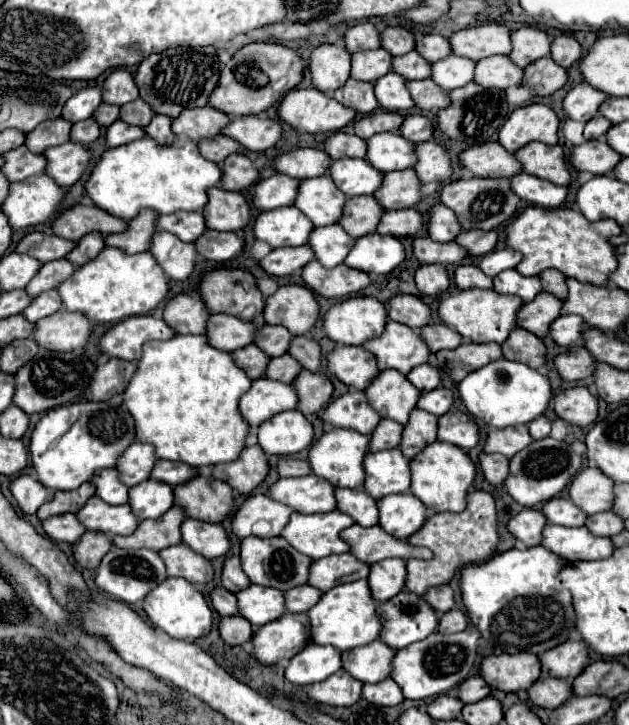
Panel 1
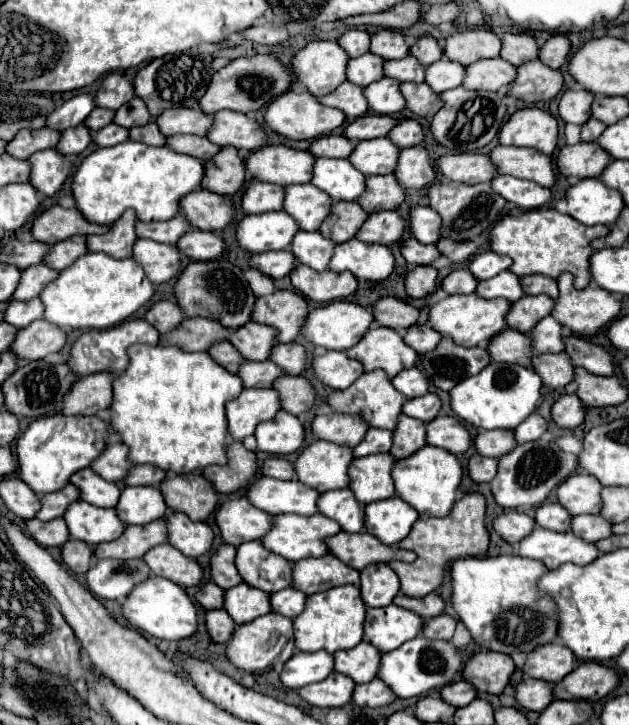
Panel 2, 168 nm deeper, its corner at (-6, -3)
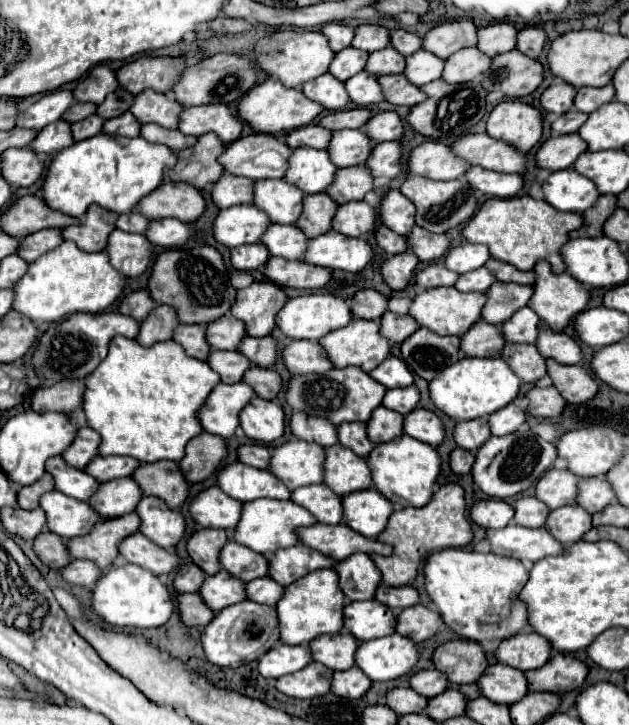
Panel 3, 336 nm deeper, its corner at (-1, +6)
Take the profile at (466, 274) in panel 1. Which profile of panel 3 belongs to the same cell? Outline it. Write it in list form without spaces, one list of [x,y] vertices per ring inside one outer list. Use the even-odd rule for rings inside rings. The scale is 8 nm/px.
[[[428,265],[426,269],[416,273],[414,285],[430,289],[430,287],[440,287],[440,285],[452,285],[456,283],[456,279],[458,279],[458,273],[446,271],[446,267],[442,265]]]

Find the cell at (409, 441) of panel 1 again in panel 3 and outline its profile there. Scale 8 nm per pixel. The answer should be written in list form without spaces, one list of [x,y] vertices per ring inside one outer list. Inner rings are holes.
[[[376,407],[366,423],[366,435],[372,443],[386,443],[402,435],[402,415],[386,407]]]

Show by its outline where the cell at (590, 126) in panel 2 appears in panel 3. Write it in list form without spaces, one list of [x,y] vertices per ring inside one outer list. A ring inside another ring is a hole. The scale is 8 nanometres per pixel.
[[[566,111],[564,115],[560,115],[554,123],[552,123],[552,133],[554,135],[562,135],[562,133],[576,133],[582,123],[586,123],[588,115],[586,113],[580,113],[580,111]]]

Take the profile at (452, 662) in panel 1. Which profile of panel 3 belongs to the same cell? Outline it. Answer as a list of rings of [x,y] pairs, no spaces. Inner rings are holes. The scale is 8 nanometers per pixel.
[[[392,633],[358,643],[354,659],[356,667],[372,681],[392,681],[412,669],[418,659],[418,647],[410,639]]]

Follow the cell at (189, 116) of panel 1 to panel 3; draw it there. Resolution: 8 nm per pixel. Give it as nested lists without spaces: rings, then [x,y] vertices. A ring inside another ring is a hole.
[[[142,91],[134,97],[130,105],[130,113],[140,123],[158,123],[168,129],[176,129],[178,115],[182,111],[182,105],[176,103],[174,97],[166,93],[154,93],[154,91]]]

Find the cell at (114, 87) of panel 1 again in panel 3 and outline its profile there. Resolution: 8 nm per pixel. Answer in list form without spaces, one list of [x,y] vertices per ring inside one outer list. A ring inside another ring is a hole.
[[[96,65],[88,71],[88,75],[76,85],[74,99],[76,101],[90,101],[100,105],[108,93],[114,93],[118,89],[116,75],[110,67],[106,65]]]

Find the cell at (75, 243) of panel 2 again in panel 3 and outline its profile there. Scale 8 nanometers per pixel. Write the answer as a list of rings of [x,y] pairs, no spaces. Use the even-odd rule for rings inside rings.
[[[42,229],[32,235],[26,235],[26,239],[20,239],[16,255],[20,255],[24,261],[32,263],[34,259],[38,259],[38,255],[54,249],[60,243],[62,243],[60,229]]]

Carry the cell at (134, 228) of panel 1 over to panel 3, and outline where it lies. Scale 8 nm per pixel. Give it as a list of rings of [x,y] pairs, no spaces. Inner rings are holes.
[[[88,207],[86,219],[80,225],[64,227],[60,231],[62,239],[70,239],[82,251],[102,251],[106,247],[106,239],[110,231],[114,231],[114,221],[118,213],[102,209],[102,207]]]

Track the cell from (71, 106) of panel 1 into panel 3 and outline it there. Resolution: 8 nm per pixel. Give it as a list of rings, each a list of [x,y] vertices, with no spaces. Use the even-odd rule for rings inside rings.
[[[58,89],[52,93],[46,93],[40,101],[32,103],[24,113],[18,113],[16,127],[26,127],[26,129],[36,129],[40,131],[48,123],[54,123],[62,117],[62,113],[74,103],[72,91]]]

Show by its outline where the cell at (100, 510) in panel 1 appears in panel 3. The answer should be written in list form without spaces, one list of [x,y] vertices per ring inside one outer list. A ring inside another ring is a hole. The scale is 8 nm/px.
[[[48,491],[40,497],[40,507],[46,513],[48,529],[62,539],[72,539],[90,533],[90,527],[98,521],[98,513],[88,507],[86,501],[78,501],[62,495],[60,491]]]

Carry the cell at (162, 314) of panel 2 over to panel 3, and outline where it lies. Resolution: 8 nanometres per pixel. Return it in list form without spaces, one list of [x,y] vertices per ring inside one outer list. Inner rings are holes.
[[[140,289],[140,291],[134,291],[134,293],[126,295],[126,297],[120,301],[118,311],[120,311],[122,315],[134,317],[136,321],[142,321],[142,319],[146,319],[146,315],[150,313],[150,309],[152,309],[154,305],[156,305],[156,303],[150,299],[148,291],[146,291],[146,289]]]

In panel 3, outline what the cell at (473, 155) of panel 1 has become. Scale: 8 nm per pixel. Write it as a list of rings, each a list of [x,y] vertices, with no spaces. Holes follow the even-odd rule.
[[[424,141],[412,149],[408,161],[408,175],[422,175],[434,181],[458,179],[464,175],[466,163],[462,159],[454,159],[454,153],[436,141]]]

